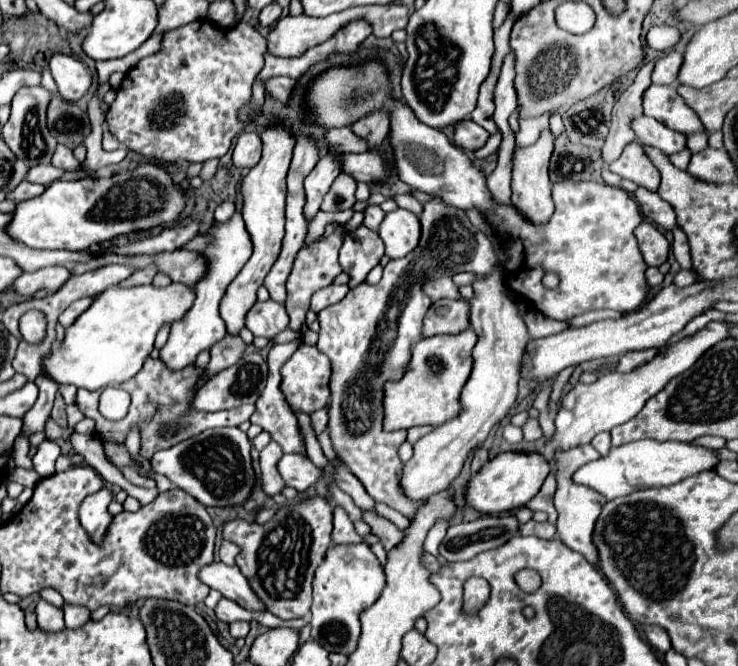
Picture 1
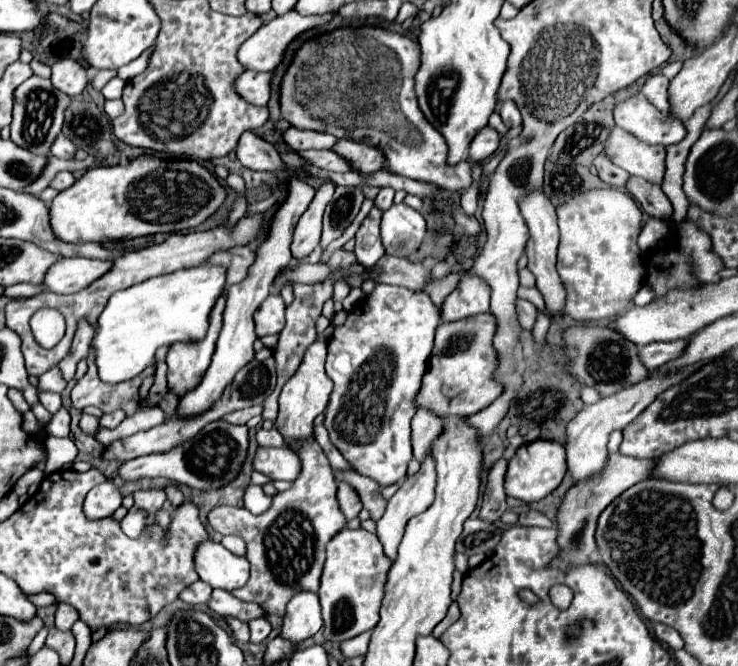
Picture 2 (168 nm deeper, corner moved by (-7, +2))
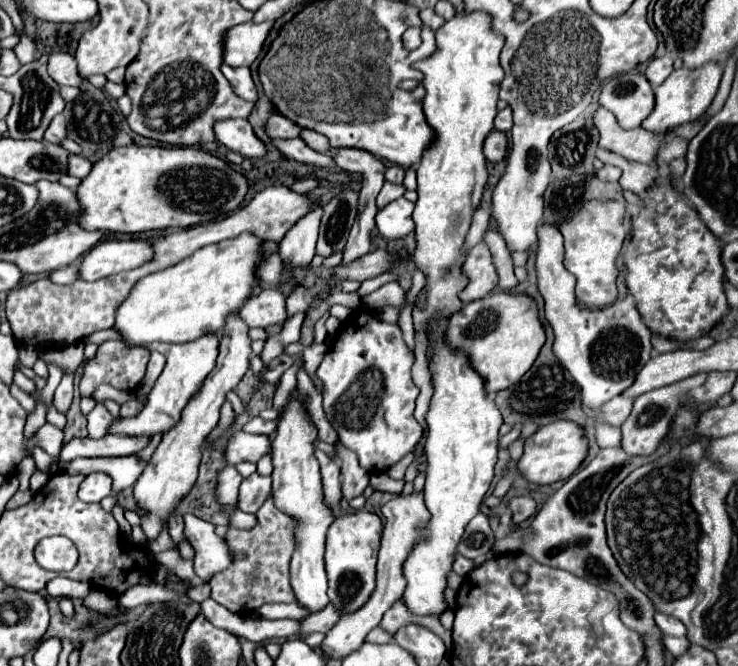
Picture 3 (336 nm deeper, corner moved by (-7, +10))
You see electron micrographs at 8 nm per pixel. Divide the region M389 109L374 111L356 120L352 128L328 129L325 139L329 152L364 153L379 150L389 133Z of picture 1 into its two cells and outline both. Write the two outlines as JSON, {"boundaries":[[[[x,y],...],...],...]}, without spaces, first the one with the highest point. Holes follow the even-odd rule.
{"boundaries":[[[[389,109],[374,111],[352,124],[355,135],[365,139],[370,144],[370,152],[379,150],[384,139],[389,133],[390,112]]],[[[341,127],[328,129],[326,134],[325,139],[327,139],[329,152],[338,152],[339,155],[345,152],[370,152],[370,144],[368,144],[368,141],[355,135],[352,128]]]]}

